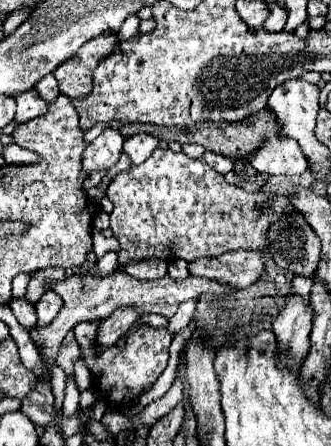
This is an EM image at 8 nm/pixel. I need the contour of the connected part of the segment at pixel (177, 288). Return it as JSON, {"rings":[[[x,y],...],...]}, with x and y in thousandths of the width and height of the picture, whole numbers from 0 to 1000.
{"rings":[[[344,608],[320,621],[296,621],[296,617],[211,617],[187,630],[145,630],[151,648],[169,652],[187,670],[193,670],[193,688],[187,688],[187,706],[175,706],[145,733],[103,733],[91,738],[91,756],[121,791],[121,800],[133,809],[145,809],[151,818],[169,809],[181,774],[193,751],[230,733],[248,720],[284,720],[284,715],[320,715],[344,693],[369,688],[369,684],[405,684],[417,688],[429,702],[477,702],[495,711],[520,711],[538,693],[544,679],[568,675],[568,670],[592,670],[610,657],[647,657],[647,661],[683,661],[701,648],[677,643],[653,630],[616,626],[616,621],[568,621],[556,630],[526,630],[508,617],[489,626],[465,626],[465,630],[423,630],[405,626],[399,617],[387,617],[381,608]]]}

